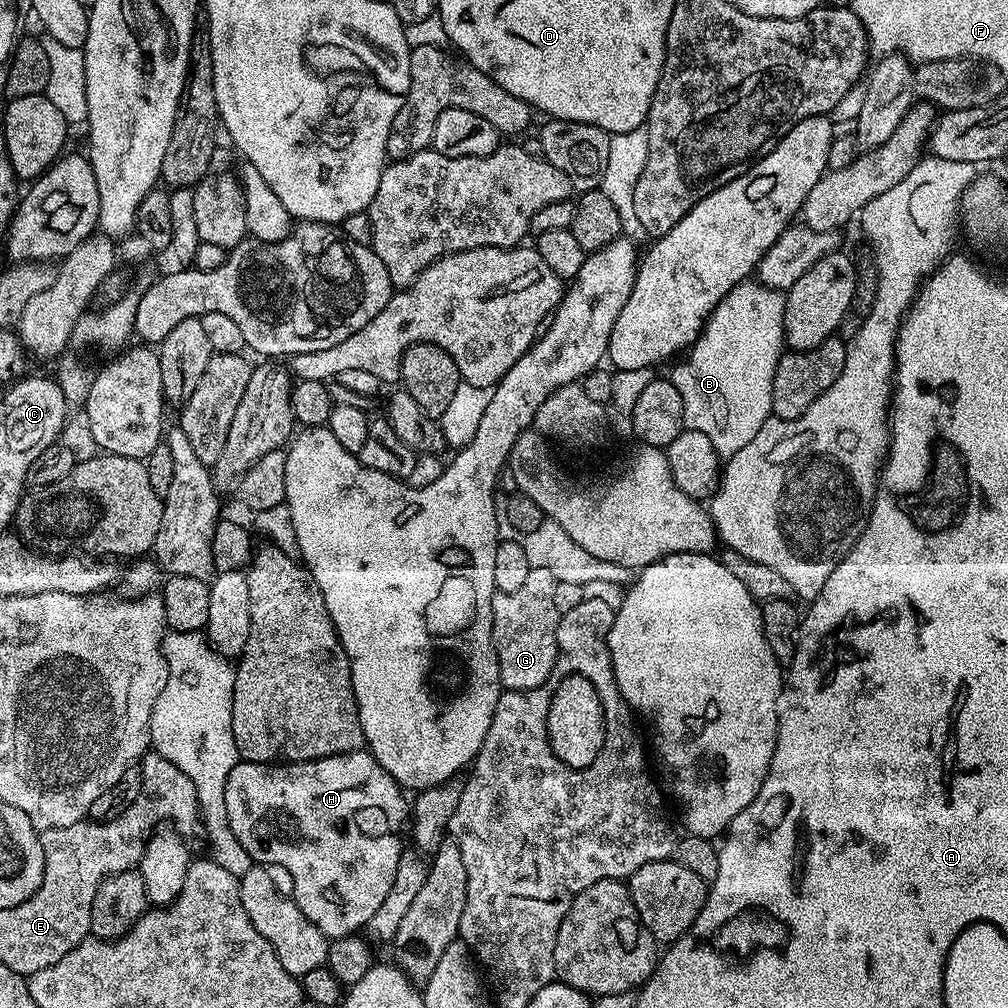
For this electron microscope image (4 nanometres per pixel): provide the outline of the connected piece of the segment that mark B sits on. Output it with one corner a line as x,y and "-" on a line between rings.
759,282
740,284
730,290
730,294
726,294
726,298
722,298
709,314
700,337
680,358
684,360
677,359
671,365
670,379
674,386
678,386
678,394
682,394
685,429
706,434
721,458
738,454
743,444
750,442
750,438
754,438
754,434
758,434
758,430
762,430
764,423
772,416
774,370
778,370
780,357
786,351
785,314
786,295
781,289
767,288

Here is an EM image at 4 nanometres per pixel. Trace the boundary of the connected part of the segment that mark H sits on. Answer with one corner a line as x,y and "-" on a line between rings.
361,750
358,752
343,752
340,756
327,756
321,760
306,760
303,762
277,762
274,764
250,764
238,762
234,770
226,778
226,790
224,791
224,801
226,802
226,818
234,838
242,842
246,854
257,864
276,864
280,868
285,868
290,881
290,891
296,900
296,905
322,930
322,934
329,938
350,936
359,933
374,917
375,911
382,902
386,901
386,894
390,891
390,886
394,883
394,876
398,871
398,864
401,853
405,851
406,845
400,841
400,827
405,827
410,816
410,804
406,799
405,789
400,787
395,780
372,756
371,752

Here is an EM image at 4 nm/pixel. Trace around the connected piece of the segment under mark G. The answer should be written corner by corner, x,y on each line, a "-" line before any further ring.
532,568
525,584
514,594
497,592
492,597
492,641
498,654
500,683
507,691
525,692
542,686
560,657
556,631
562,614
554,606
556,582
550,570

